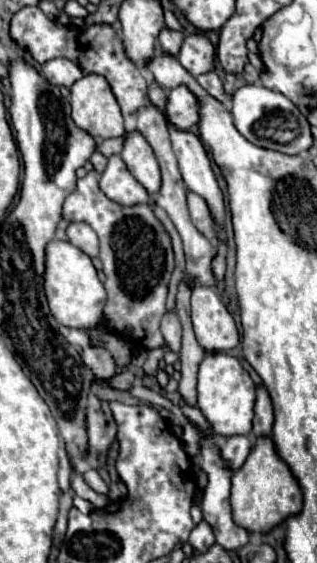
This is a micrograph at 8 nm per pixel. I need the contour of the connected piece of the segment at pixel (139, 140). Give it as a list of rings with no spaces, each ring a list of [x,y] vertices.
[[[138,129],[126,133],[120,157],[126,163],[128,171],[146,187],[150,195],[154,195],[160,187],[158,161],[154,159],[154,151],[148,145],[146,137]]]

